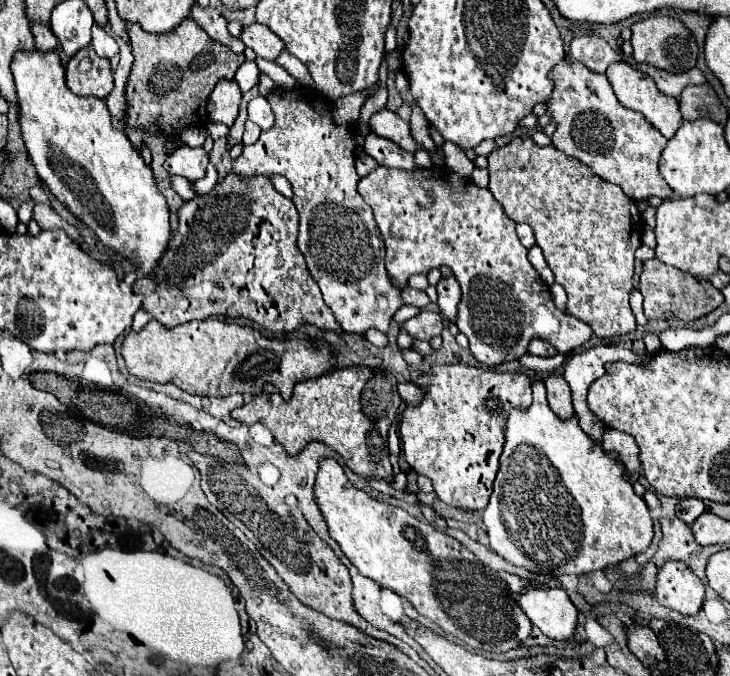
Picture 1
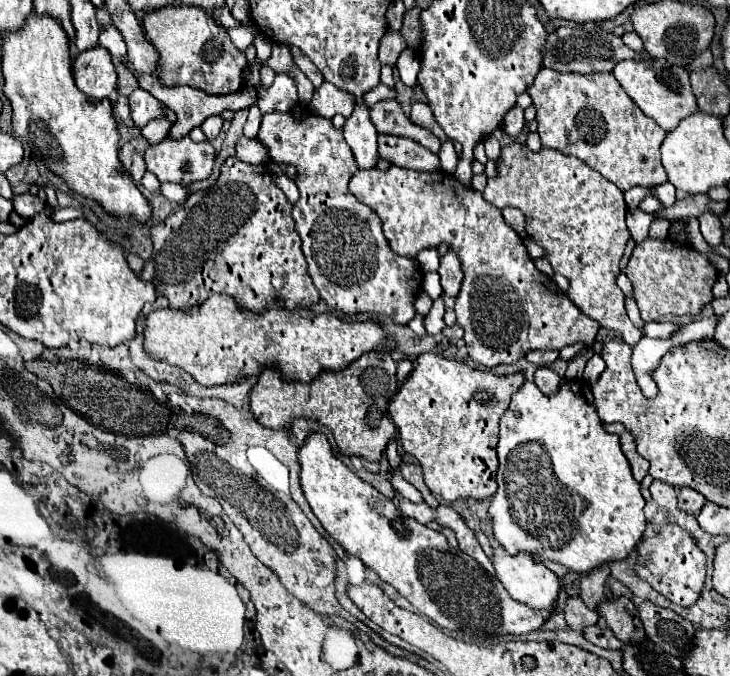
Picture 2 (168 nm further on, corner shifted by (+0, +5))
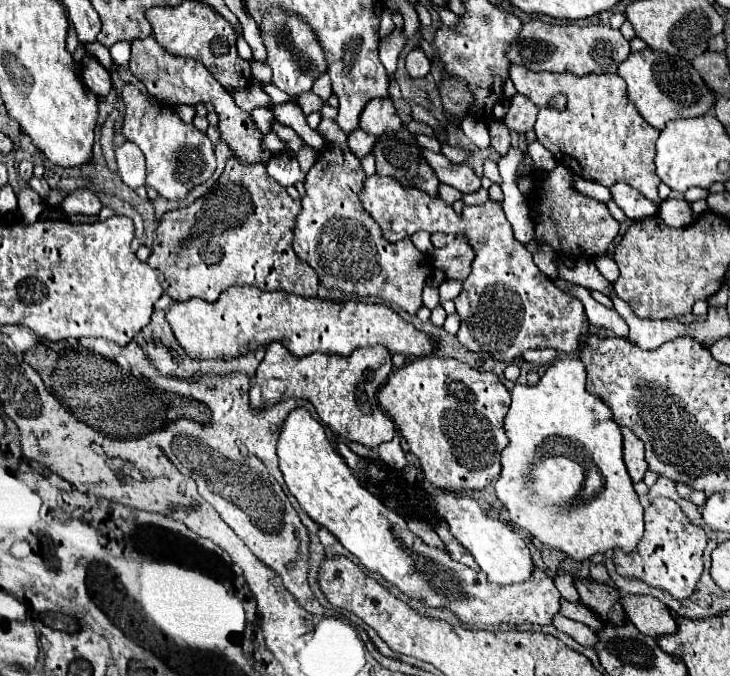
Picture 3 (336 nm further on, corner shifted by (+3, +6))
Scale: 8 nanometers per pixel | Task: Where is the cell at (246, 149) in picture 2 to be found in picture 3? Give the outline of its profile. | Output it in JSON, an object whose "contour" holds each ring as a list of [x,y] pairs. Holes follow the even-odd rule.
{"contour":[[[268,133],[268,135],[264,137],[264,147],[266,147],[268,151],[272,151],[272,153],[284,153],[284,151],[288,151],[288,147],[284,145],[284,141],[282,141],[276,133]]]}

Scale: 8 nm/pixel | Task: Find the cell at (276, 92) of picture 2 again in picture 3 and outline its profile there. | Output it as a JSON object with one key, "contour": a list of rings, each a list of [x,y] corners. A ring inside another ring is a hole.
{"contour":[[[270,7],[264,9],[262,23],[258,25],[262,43],[268,51],[266,64],[272,69],[272,82],[278,89],[286,91],[288,95],[300,95],[304,91],[310,91],[316,77],[328,71],[328,63],[324,57],[324,51],[318,43],[316,33],[308,25],[306,19],[298,17],[296,13],[284,9],[284,7]]]}

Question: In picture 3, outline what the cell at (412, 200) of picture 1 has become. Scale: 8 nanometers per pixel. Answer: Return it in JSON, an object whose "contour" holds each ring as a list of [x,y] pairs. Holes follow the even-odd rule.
{"contour":[[[372,175],[364,183],[362,205],[380,225],[388,241],[400,241],[416,231],[440,231],[446,235],[468,237],[476,251],[476,259],[472,273],[464,281],[462,293],[454,303],[462,317],[458,341],[470,351],[484,359],[492,357],[496,361],[510,363],[528,349],[552,347],[566,355],[580,349],[580,335],[588,333],[584,305],[556,287],[556,283],[536,267],[532,253],[514,241],[512,227],[504,217],[500,203],[488,199],[484,205],[466,205],[458,217],[440,197],[426,197],[420,189],[404,189],[392,177]]]}

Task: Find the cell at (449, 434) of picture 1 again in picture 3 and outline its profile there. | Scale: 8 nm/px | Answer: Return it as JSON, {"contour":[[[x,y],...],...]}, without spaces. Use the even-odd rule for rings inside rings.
{"contour":[[[420,357],[390,373],[378,401],[418,457],[430,485],[480,491],[498,479],[500,453],[508,445],[504,415],[510,407],[510,393],[494,373],[474,371],[456,359]]]}

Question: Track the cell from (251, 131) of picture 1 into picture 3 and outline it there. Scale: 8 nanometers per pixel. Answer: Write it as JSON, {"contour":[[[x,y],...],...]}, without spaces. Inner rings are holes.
{"contour":[[[260,107],[260,109],[254,109],[252,111],[252,117],[256,119],[256,125],[258,125],[258,129],[262,131],[262,133],[270,133],[272,131],[272,123],[276,121],[276,117],[274,117],[274,113],[270,111],[270,109],[266,109],[266,107]]]}

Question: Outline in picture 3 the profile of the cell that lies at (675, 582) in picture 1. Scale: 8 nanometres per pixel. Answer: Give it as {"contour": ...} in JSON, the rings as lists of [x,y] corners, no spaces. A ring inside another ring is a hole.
{"contour":[[[658,497],[644,505],[644,537],[636,545],[632,553],[624,553],[620,549],[614,549],[614,565],[616,571],[622,577],[632,577],[646,581],[652,587],[668,591],[674,599],[686,599],[694,593],[696,583],[702,575],[702,553],[706,549],[706,533],[702,527],[690,523],[686,515],[678,509],[678,505],[672,499]]]}

